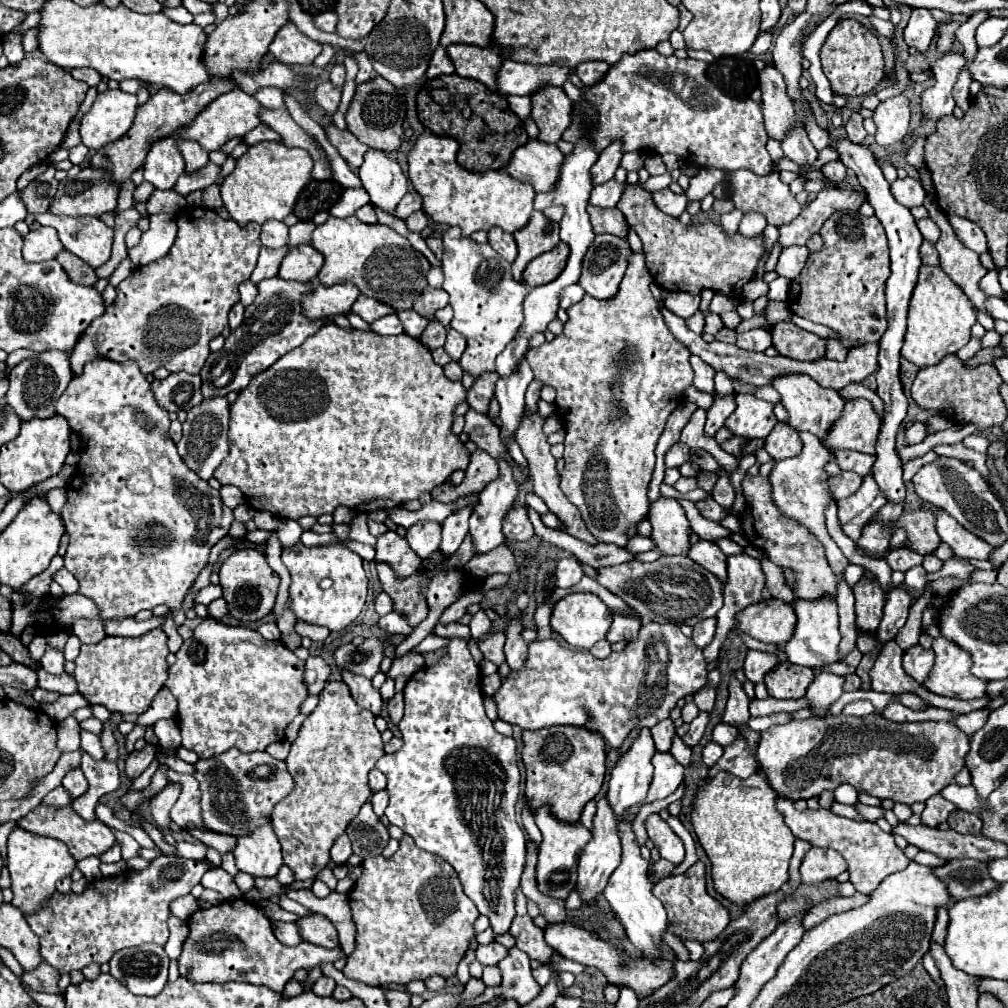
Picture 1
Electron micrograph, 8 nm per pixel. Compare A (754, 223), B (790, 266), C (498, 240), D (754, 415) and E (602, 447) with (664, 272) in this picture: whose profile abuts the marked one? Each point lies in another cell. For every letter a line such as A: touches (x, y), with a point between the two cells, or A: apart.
A: touches (748, 237)
B: apart
C: apart
D: apart
E: touches (648, 268)

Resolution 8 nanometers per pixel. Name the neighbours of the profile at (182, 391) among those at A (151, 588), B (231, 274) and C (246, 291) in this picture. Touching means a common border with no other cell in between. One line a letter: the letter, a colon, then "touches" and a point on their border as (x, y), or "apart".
A: touches (155, 400)
B: touches (185, 371)
C: apart

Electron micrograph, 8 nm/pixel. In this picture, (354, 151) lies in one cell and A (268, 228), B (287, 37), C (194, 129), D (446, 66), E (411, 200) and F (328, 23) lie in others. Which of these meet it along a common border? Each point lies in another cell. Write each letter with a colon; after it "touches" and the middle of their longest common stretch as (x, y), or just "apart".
A: apart
B: apart
C: apart
D: apart
E: apart
F: apart

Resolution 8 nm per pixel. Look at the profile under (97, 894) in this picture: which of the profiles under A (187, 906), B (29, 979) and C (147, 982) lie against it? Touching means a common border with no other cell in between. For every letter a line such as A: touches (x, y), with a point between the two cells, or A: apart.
A: touches (174, 900)
B: touches (51, 966)
C: touches (135, 946)

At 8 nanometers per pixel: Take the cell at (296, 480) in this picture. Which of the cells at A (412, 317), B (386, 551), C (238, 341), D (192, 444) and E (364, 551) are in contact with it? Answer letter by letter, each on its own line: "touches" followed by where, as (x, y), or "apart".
A: touches (410, 335)
B: apart
C: touches (280, 357)
D: touches (228, 440)
E: apart

